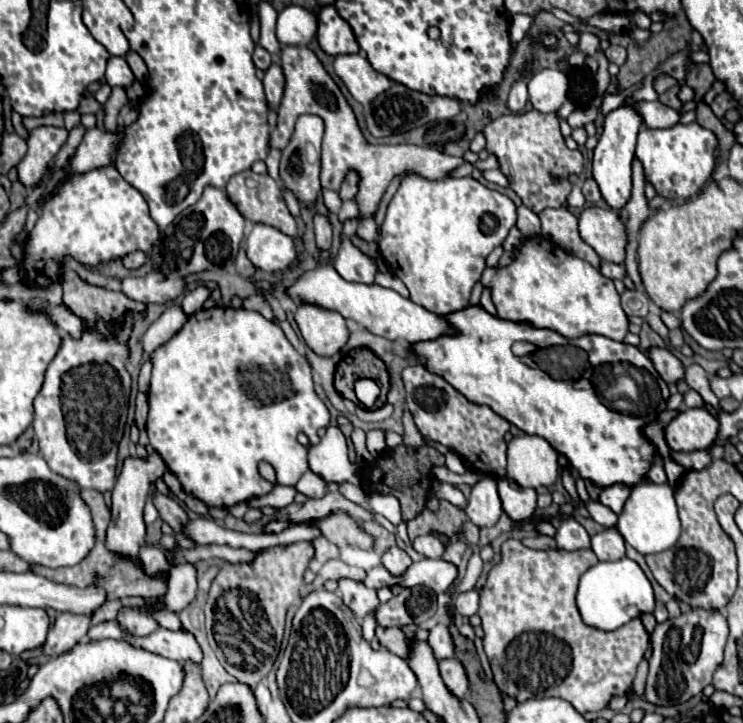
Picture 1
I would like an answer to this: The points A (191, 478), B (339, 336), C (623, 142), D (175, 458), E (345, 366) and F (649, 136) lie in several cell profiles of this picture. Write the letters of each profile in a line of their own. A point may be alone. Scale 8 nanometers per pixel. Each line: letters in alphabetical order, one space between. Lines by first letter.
A D
B
C
E
F

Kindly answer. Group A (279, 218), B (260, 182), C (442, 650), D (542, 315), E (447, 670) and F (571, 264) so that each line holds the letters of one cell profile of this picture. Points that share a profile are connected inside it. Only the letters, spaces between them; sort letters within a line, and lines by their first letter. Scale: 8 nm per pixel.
A B
C
D F
E

